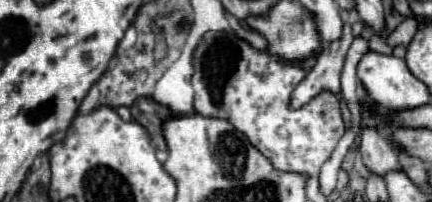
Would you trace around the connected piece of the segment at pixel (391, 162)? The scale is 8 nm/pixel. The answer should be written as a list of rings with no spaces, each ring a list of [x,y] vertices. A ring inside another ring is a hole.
[[[365,126],[365,130],[361,130],[361,154],[365,166],[375,174],[383,176],[389,170],[399,168],[397,156],[389,140],[373,126]]]

